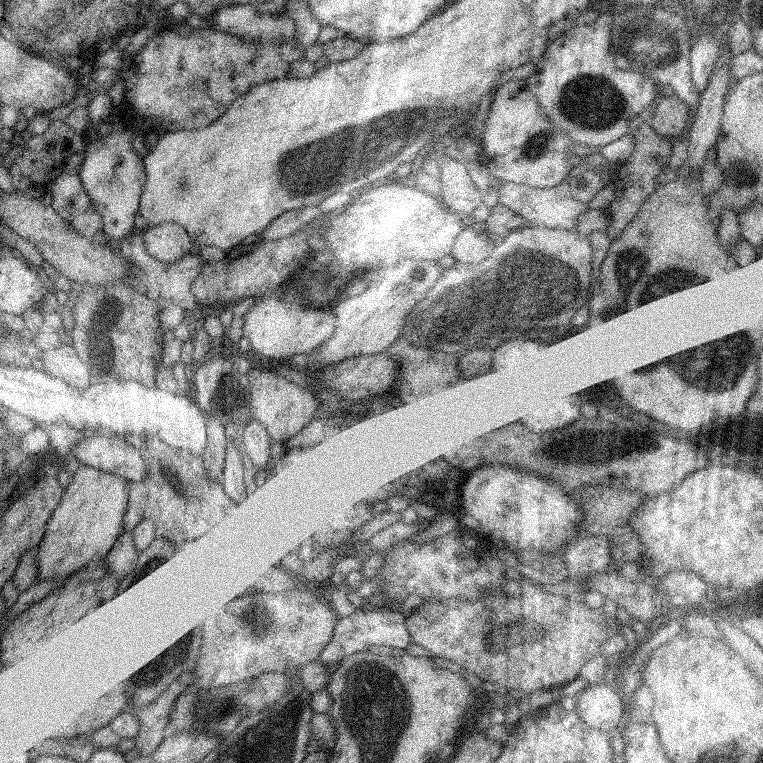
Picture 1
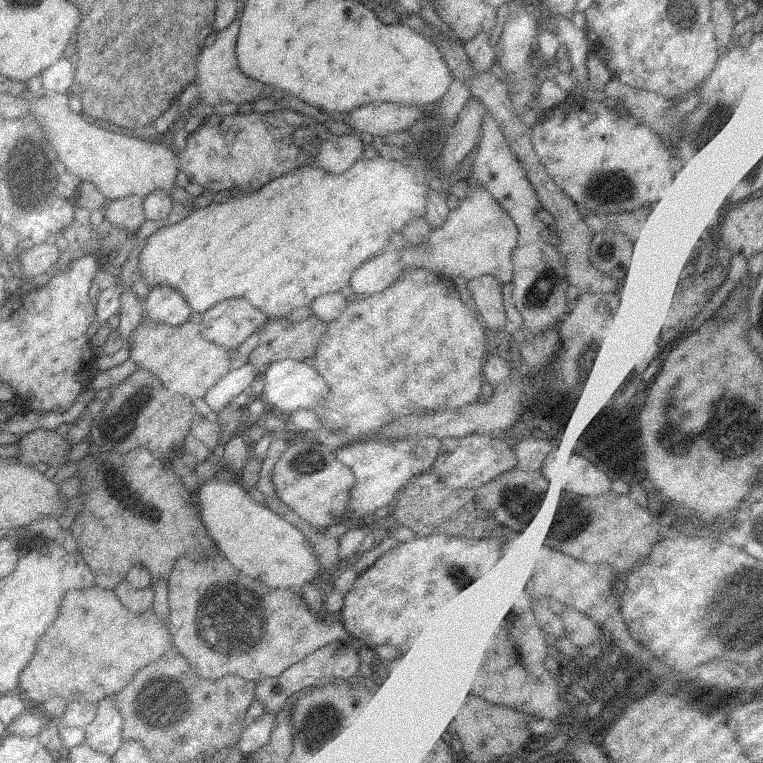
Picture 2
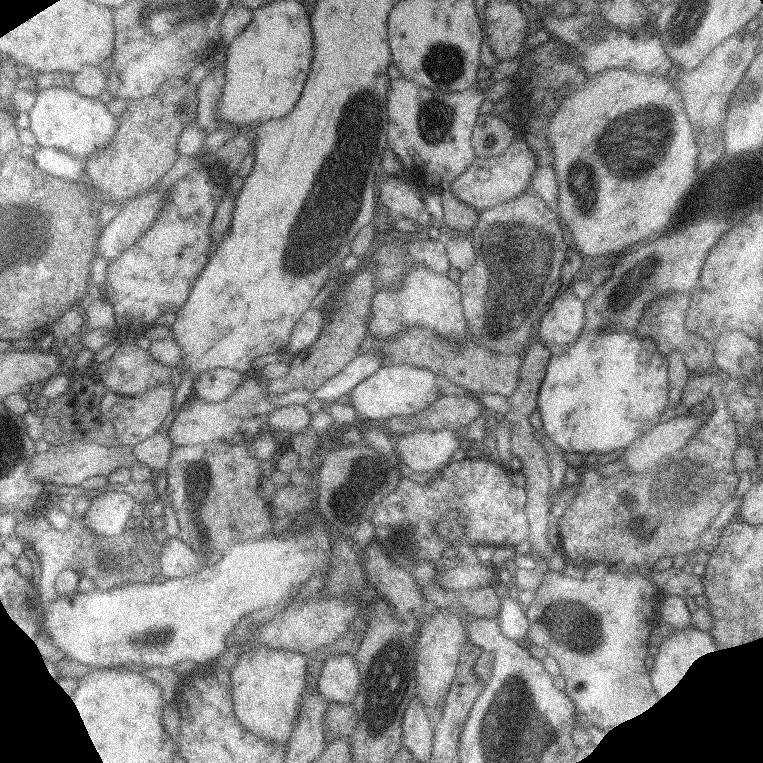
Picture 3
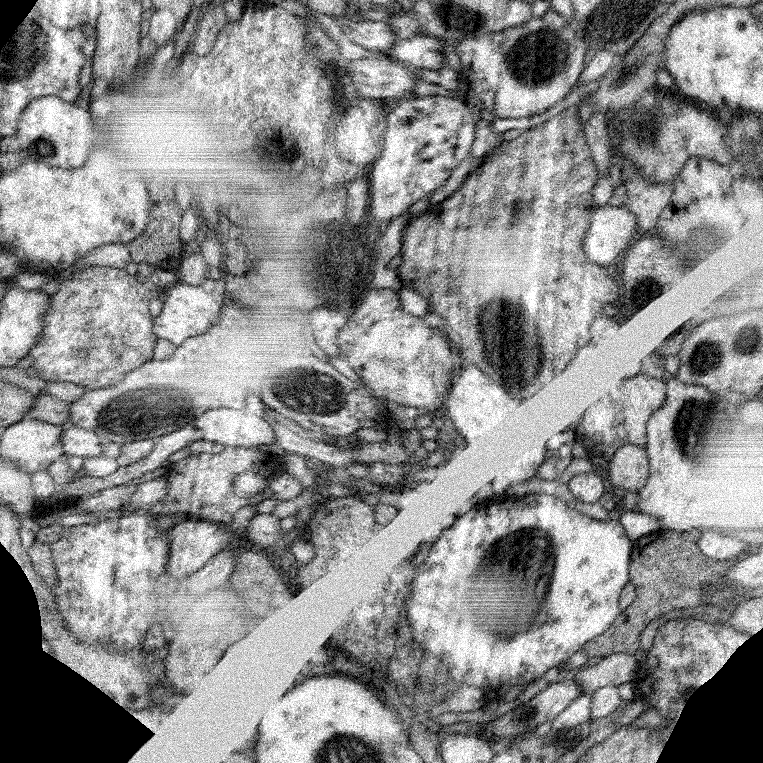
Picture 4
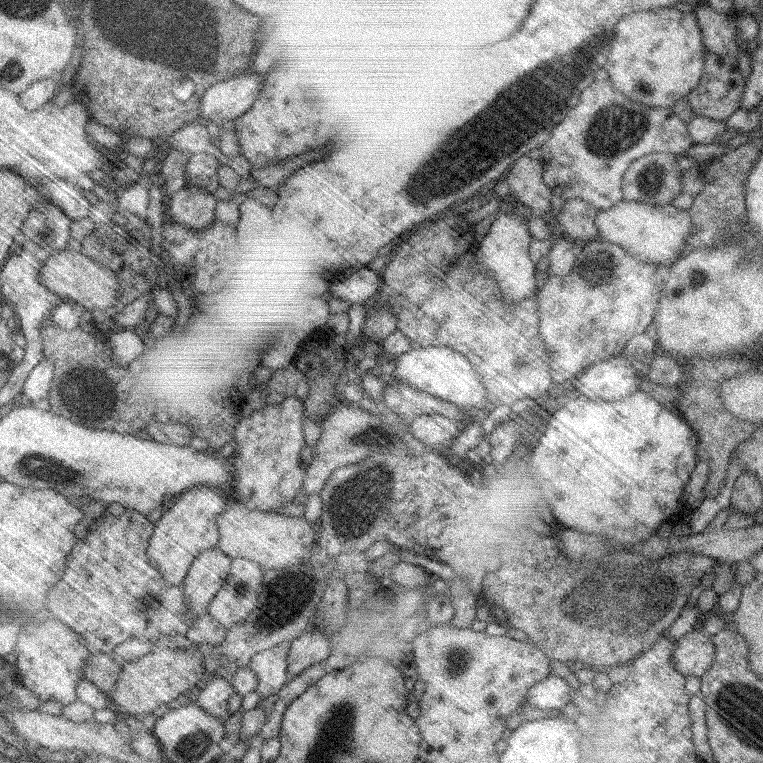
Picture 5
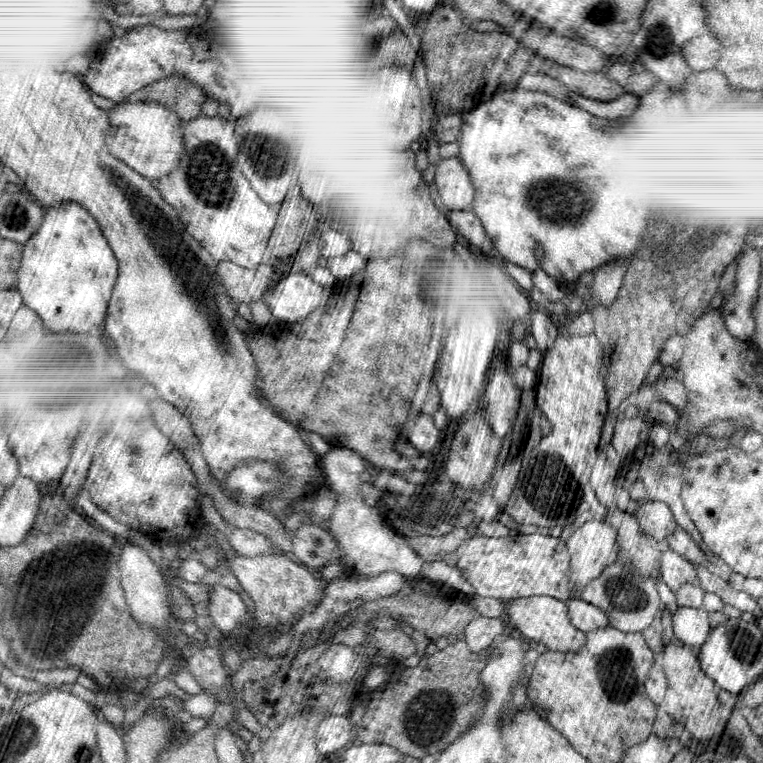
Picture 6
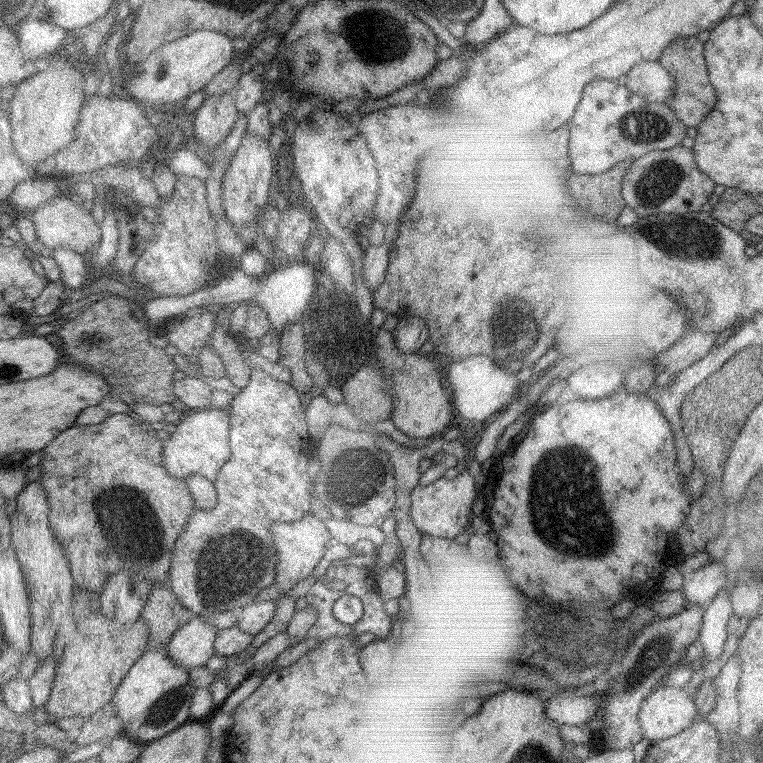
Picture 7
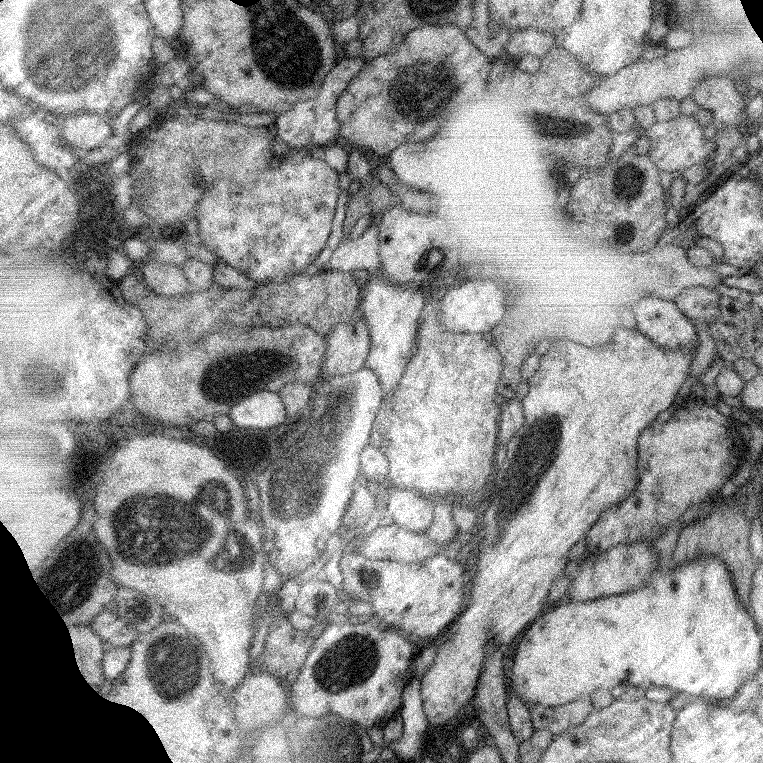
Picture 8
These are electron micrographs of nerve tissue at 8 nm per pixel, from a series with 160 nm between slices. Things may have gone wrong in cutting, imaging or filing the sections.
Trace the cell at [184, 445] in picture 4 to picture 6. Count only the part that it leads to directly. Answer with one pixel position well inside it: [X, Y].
[593, 545]

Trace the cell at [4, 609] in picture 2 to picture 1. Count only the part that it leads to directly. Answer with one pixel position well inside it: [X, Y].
[93, 516]

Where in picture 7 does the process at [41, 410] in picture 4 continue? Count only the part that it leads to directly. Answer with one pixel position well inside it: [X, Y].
[165, 615]

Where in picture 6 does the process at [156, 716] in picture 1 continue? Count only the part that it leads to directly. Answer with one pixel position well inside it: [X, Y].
[675, 569]

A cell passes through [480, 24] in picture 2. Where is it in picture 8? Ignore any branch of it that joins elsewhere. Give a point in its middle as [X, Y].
[554, 718]

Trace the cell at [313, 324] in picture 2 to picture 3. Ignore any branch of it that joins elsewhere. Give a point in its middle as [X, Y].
[311, 368]

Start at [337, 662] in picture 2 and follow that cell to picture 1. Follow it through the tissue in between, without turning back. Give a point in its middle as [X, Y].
[385, 628]

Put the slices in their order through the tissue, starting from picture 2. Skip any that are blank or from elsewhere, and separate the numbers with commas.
2, 8, 1, 3, 5, 6, 7, 4

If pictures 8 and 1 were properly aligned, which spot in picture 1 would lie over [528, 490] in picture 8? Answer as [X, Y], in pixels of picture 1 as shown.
[340, 151]

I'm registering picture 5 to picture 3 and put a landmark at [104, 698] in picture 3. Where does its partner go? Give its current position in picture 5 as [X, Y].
[15, 518]

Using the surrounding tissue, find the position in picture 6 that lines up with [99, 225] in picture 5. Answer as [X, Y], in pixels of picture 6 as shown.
[252, 707]

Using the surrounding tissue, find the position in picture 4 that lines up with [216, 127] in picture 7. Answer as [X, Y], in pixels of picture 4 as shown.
[339, 34]

